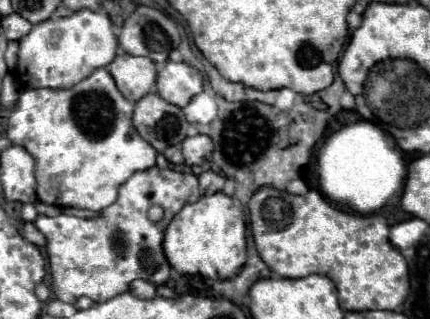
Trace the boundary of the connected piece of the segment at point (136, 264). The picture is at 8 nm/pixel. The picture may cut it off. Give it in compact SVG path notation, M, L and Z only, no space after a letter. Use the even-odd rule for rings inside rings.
M152 167L146 171L138 171L134 173L118 191L118 209L116 213L112 213L112 207L106 209L106 213L102 211L100 219L80 219L74 215L66 215L60 213L56 217L46 217L40 215L34 225L38 227L38 231L46 237L46 253L48 253L48 263L50 263L50 277L52 277L52 291L56 295L56 299L64 301L64 303L76 303L78 297L86 295L92 301L108 301L120 293L130 291L132 281L136 279L146 279L154 285L164 285L170 279L170 265L162 253L162 237L164 237L164 229L170 223L170 219L188 203L194 203L202 197L200 187L198 187L198 179L196 175L186 175L186 173L178 173L174 169L160 169L160 167ZM152 205L160 205L164 207L164 219L160 223L150 223L146 213Z

